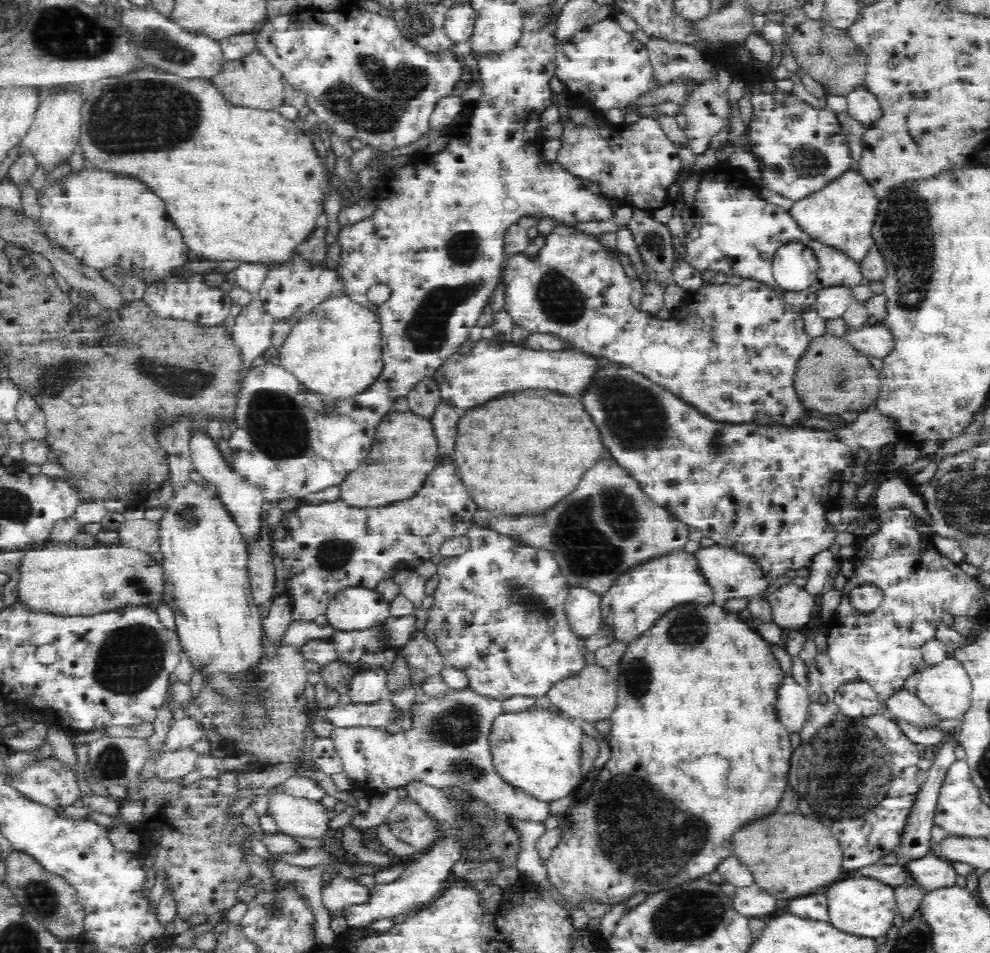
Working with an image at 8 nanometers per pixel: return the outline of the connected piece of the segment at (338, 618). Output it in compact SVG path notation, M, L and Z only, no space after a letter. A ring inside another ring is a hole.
M348 587L336 593L327 606L325 612L330 626L348 631L363 631L374 627L380 627L391 615L389 601L382 596L377 589Z

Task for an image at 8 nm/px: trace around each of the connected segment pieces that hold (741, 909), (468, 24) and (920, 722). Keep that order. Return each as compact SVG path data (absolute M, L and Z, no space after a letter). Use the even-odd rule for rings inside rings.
M745 886L736 888L733 905L741 916L748 920L750 918L768 919L776 908L776 900L777 898L772 898L758 886Z
M469 1L454 4L445 14L444 30L452 43L468 42L473 35L476 11Z
M905 689L888 700L887 705L896 713L898 720L916 727L938 728L940 722L944 721L944 717L940 717L938 712L934 712L920 698Z

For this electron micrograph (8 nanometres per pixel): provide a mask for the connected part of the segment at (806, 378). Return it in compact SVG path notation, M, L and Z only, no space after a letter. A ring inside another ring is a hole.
M825 333L813 338L796 360L792 384L800 405L816 410L821 416L840 415L847 410L866 410L874 404L878 392L878 371L862 351L856 350L845 338Z

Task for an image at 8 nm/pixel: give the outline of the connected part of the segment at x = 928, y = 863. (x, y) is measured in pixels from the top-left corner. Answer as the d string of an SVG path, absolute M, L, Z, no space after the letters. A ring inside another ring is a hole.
M930 853L906 865L915 882L925 890L954 886L958 878L958 872L950 861L940 860Z

